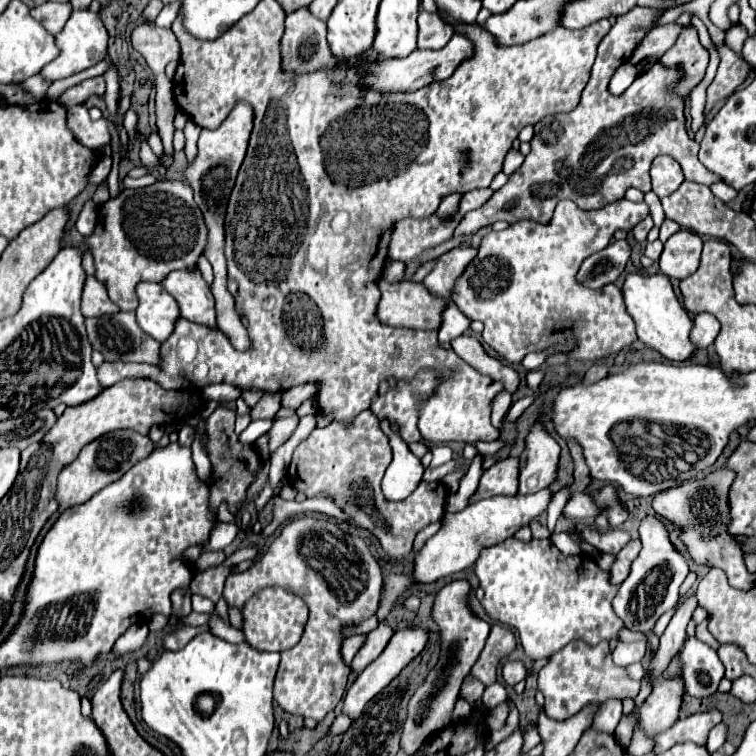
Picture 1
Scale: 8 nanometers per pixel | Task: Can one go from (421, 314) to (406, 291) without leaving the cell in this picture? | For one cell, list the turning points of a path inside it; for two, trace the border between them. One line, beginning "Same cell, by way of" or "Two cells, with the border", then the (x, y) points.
Same cell, by way of (419, 312), (401, 300)

